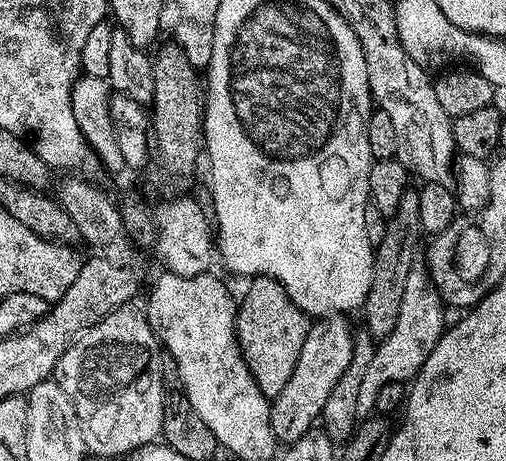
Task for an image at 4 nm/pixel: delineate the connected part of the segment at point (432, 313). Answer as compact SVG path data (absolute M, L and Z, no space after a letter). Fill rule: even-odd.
M423 266L411 268L409 278L405 278L405 294L401 297L401 310L397 313L393 334L376 343L373 362L369 362L369 370L365 370L365 378L361 381L357 394L360 417L367 418L375 412L377 394L381 391L381 386L389 382L401 384L414 380L425 358L433 354L433 346L437 346L437 342L443 337L443 308L445 309L445 301L433 283L432 273Z

